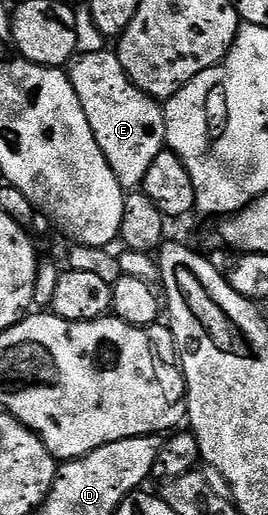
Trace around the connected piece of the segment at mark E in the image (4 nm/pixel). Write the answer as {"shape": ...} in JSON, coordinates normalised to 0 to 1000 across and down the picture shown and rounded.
{"shape":[[[343,97],[310,105],[272,113],[250,130],[254,153],[276,179],[291,179],[306,217],[321,217],[321,233],[336,233],[336,256],[351,256],[351,272],[366,272],[396,318],[410,318],[440,357],[466,371],[504,371],[534,363],[545,334],[560,334],[560,318],[575,318],[575,303],[619,289],[608,204],[478,153],[444,103]]]}

